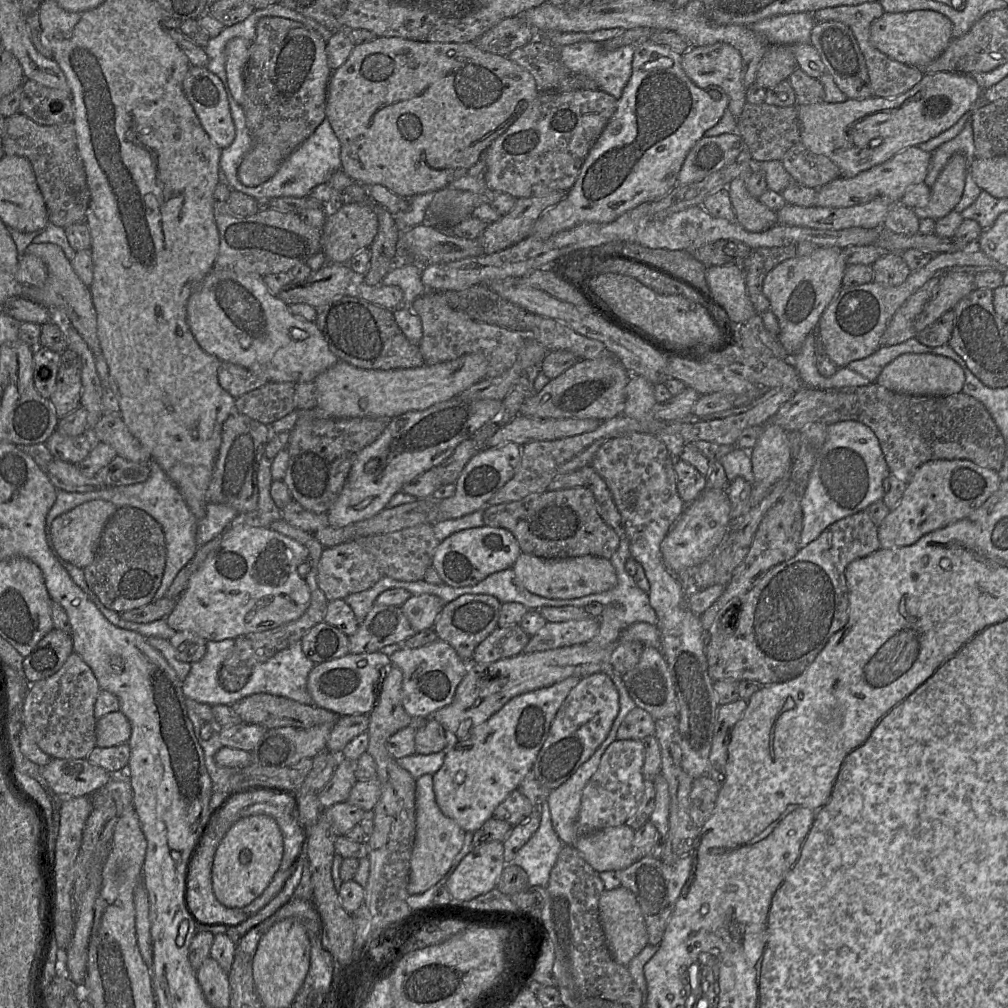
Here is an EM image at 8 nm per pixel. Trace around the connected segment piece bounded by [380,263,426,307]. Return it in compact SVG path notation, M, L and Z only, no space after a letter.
M412 263L393 266L380 285L399 287L403 292L402 306L409 307L415 299L426 293L426 287L421 281L422 269L423 267Z

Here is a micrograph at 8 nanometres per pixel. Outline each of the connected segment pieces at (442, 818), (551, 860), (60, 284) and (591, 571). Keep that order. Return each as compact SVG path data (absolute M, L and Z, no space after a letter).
M424 774L416 779L416 836L410 859L407 885L409 895L424 893L444 877L463 846L465 833L439 808L434 793L433 776Z
M546 801L540 806L538 829L518 851L512 863L526 872L529 886L546 887L551 870L563 846L553 828L550 809Z
M32 242L25 253L33 254L42 259L47 267L48 275L41 286L25 285L20 297L37 302L58 314L64 322L69 323L81 335L94 355L102 354L97 335L97 314L90 290L77 276L71 261L66 257L63 250L53 243Z
M521 553L512 566L518 581L531 593L549 599L574 599L608 591L617 584L615 569L609 559L584 555L544 559Z

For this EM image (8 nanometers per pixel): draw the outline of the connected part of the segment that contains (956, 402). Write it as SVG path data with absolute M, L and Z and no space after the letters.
M875 382L823 391L827 392L826 407L818 421L826 425L857 421L868 426L879 440L890 473L906 484L921 465L933 460L970 460L996 472L1003 466L1006 446L1001 432L985 406L962 392L949 396L916 396L890 391Z

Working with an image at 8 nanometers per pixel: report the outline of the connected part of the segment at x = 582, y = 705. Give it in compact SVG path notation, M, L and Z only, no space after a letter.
M596 673L581 679L569 692L551 723L548 736L532 766L532 771L536 779L551 791L565 783L572 774L595 753L598 747L607 738L613 722L619 713L619 709L618 690L607 674Z

